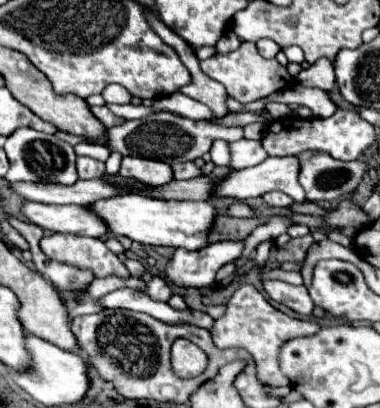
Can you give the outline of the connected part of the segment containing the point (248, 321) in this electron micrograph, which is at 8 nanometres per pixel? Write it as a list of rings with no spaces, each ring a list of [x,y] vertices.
[[[244,283],[230,297],[226,313],[220,319],[216,319],[216,323],[210,329],[210,333],[212,333],[214,345],[218,349],[232,349],[232,347],[246,349],[252,355],[252,359],[254,359],[256,377],[258,377],[258,381],[262,385],[266,385],[266,387],[286,387],[288,379],[278,369],[278,347],[282,345],[282,341],[288,341],[290,337],[312,335],[318,329],[320,329],[320,325],[316,321],[294,319],[294,317],[288,317],[286,313],[278,311],[276,307],[272,307],[262,297],[262,293],[256,287]]]

